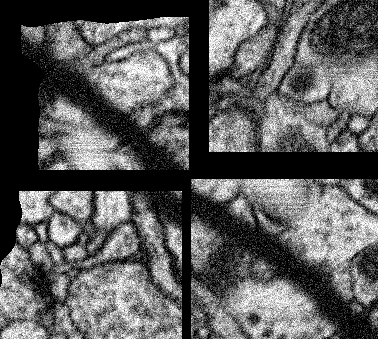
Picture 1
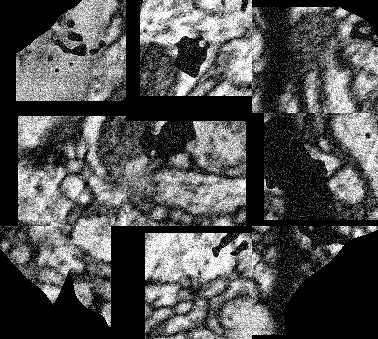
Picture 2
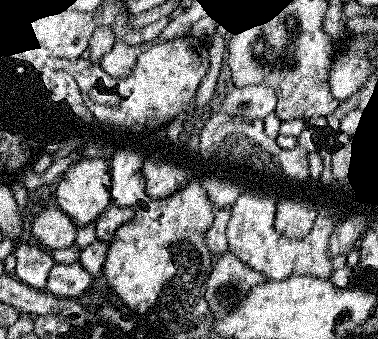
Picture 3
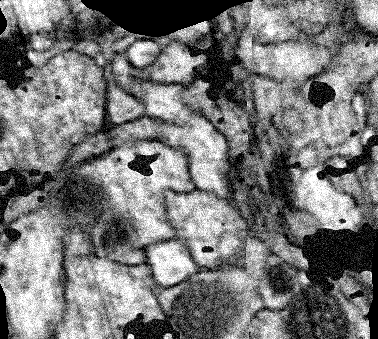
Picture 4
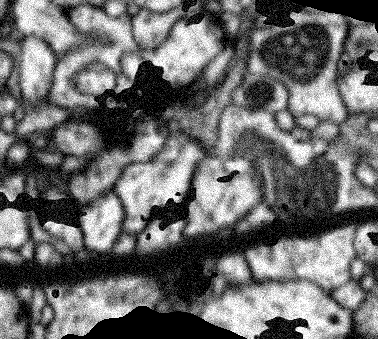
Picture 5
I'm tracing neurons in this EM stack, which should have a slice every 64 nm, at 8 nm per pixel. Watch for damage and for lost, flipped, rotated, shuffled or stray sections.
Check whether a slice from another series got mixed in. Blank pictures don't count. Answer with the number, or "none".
none

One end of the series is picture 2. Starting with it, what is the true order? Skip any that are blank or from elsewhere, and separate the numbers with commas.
2, 3, 5, 4, 1

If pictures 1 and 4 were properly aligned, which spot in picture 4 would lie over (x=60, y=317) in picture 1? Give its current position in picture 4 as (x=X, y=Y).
(x=59, y=46)

